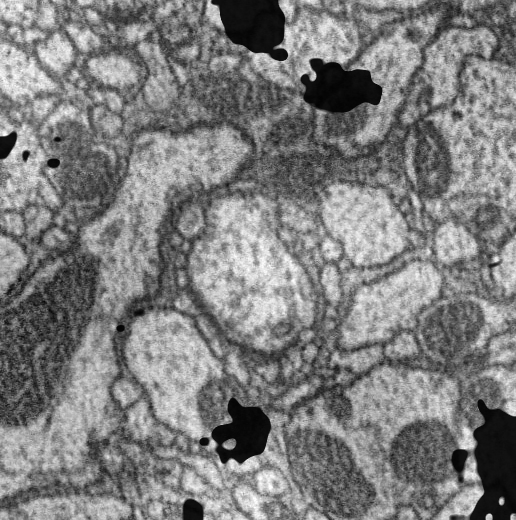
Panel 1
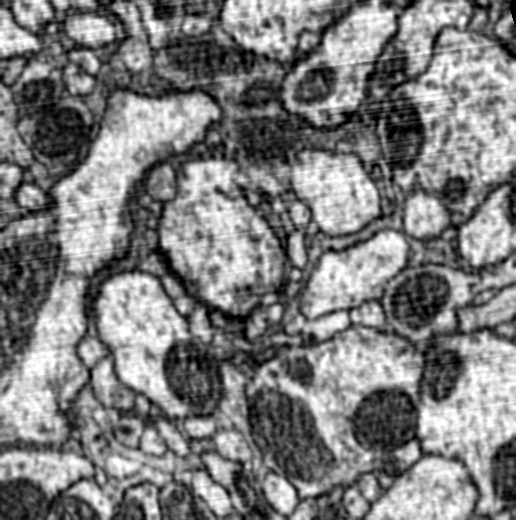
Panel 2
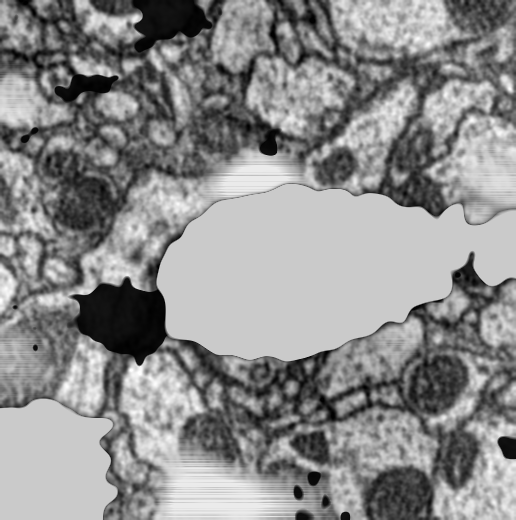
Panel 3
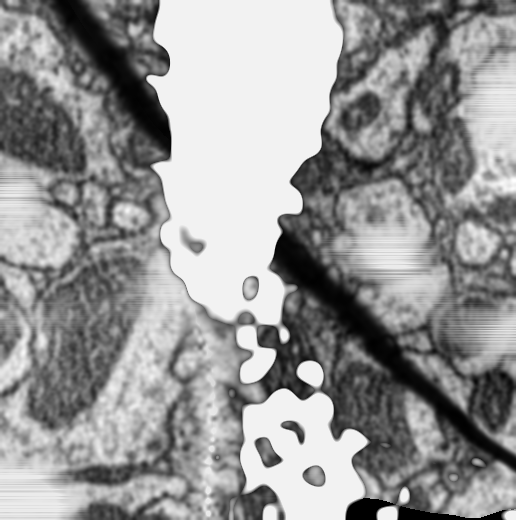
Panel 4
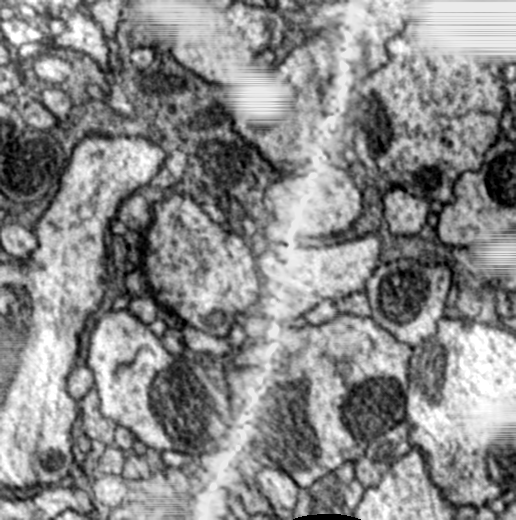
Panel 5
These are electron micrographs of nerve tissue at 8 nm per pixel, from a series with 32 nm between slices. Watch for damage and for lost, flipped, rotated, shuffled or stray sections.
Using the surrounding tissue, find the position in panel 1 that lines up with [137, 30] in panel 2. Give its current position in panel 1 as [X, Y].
[162, 71]

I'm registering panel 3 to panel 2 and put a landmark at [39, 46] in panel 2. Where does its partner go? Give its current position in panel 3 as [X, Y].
[64, 117]

